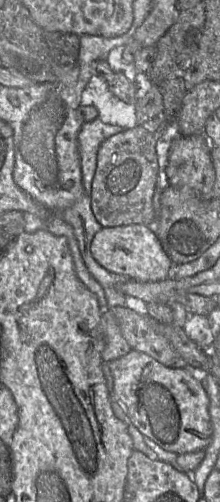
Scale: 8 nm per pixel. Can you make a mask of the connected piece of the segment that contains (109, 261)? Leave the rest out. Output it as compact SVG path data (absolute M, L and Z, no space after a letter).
M144 224L102 227L90 245L93 258L109 272L139 282L159 282L171 276L174 263L164 251L157 235Z

